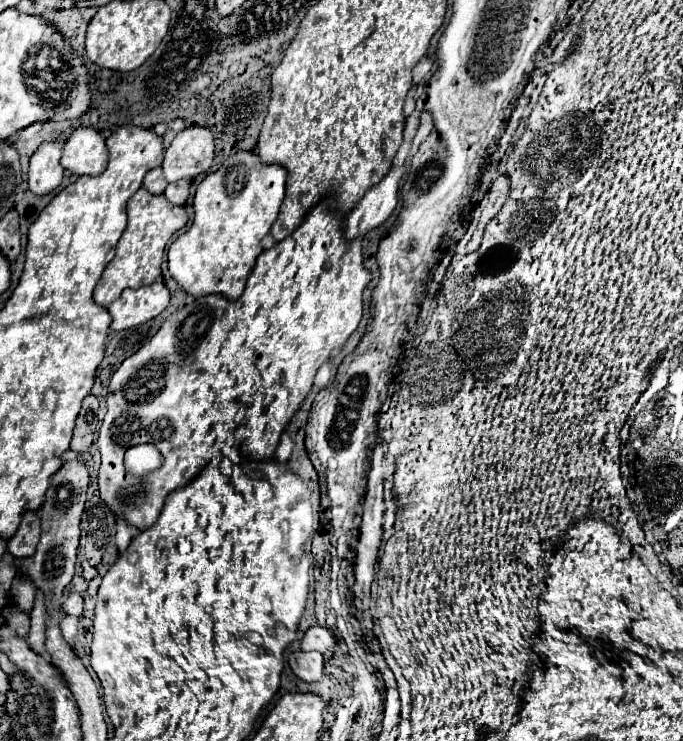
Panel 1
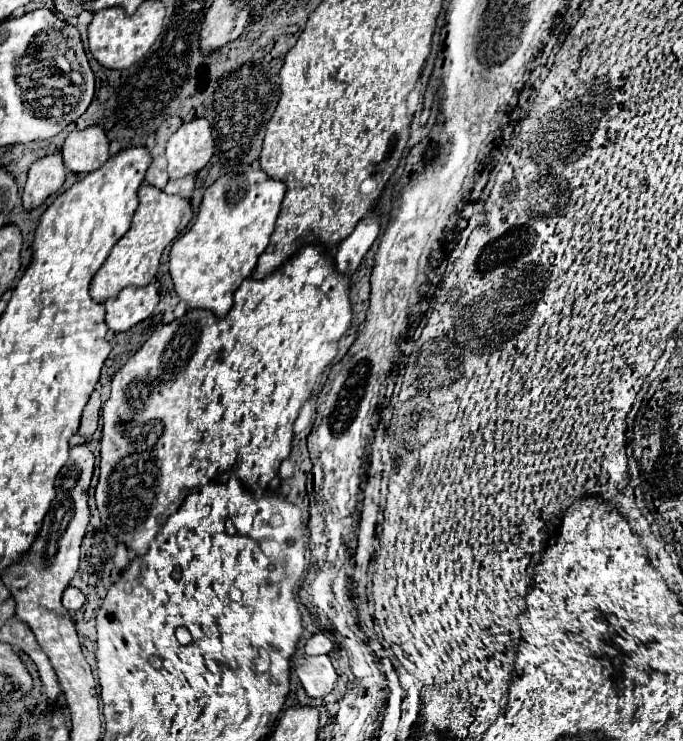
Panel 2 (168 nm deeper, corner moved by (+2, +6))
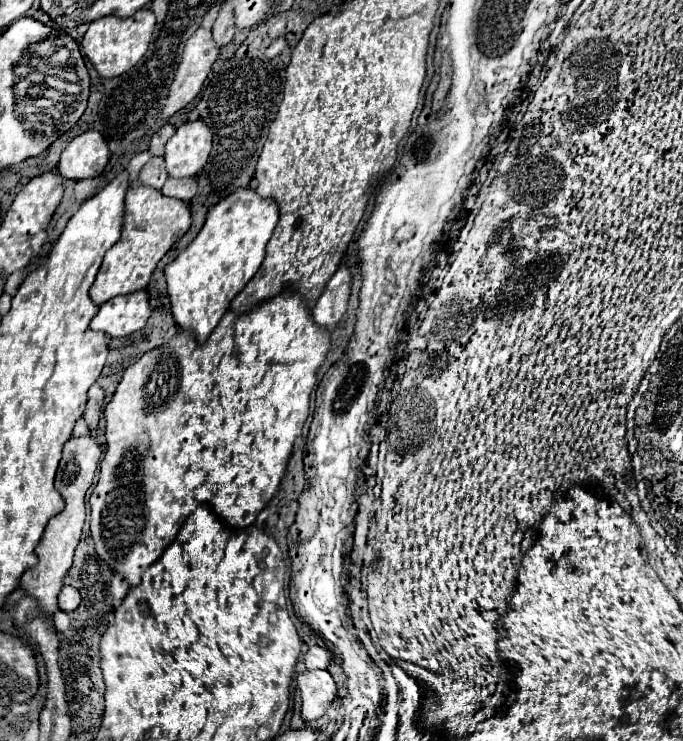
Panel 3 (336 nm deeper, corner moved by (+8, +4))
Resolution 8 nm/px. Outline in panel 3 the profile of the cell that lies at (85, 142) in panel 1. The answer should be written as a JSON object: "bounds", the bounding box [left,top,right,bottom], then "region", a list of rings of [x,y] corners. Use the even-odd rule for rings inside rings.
{"bounds":[58,129,110,179],"region":[[[96,129],[74,137],[60,155],[58,173],[66,179],[88,179],[104,171],[110,159],[106,141]]]}

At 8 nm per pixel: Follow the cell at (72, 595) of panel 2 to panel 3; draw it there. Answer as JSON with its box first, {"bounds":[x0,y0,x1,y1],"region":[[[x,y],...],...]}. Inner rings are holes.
{"bounds":[58,587,80,613],"region":[[[62,587],[58,595],[58,607],[68,613],[68,611],[78,609],[78,605],[80,605],[80,593],[74,587]]]}

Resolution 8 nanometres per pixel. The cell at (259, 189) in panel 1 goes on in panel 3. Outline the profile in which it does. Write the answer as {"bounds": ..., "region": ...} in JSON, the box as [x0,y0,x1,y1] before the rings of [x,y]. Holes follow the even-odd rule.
{"bounds":[164,187,278,343],"region":[[[238,187],[208,209],[206,221],[194,241],[164,267],[174,321],[182,329],[192,329],[200,343],[208,339],[230,307],[230,301],[258,271],[276,223],[278,205],[274,199],[262,199],[250,187]]]}

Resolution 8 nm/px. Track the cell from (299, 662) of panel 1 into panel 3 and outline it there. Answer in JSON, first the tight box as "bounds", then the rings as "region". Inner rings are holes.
{"bounds":[296,669,336,721],"region":[[[306,669],[296,677],[296,683],[302,693],[302,719],[306,721],[322,717],[326,707],[336,699],[336,683],[326,669]]]}

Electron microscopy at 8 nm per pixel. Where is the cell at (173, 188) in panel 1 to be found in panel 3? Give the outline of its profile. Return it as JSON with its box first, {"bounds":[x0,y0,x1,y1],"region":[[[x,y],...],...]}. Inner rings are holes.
{"bounds":[160,177,196,201],"region":[[[184,177],[184,179],[168,179],[164,187],[160,189],[166,197],[174,197],[180,201],[190,201],[196,195],[196,179]]]}

